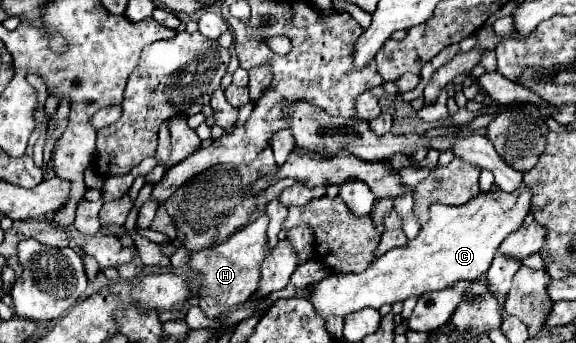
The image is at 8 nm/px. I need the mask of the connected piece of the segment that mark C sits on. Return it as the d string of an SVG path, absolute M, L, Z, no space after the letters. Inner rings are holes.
M521 184L521 188L513 194L499 190L497 200L491 198L491 194L479 194L461 206L433 204L429 208L429 222L419 230L411 244L375 258L363 272L349 276L331 274L321 282L311 284L305 298L313 304L315 314L321 320L327 320L329 316L345 318L363 308L379 310L385 304L395 304L411 296L423 296L425 292L449 288L449 284L463 278L475 280L489 270L501 240L521 228L523 218L529 214L529 206L531 192L525 188L525 184Z

